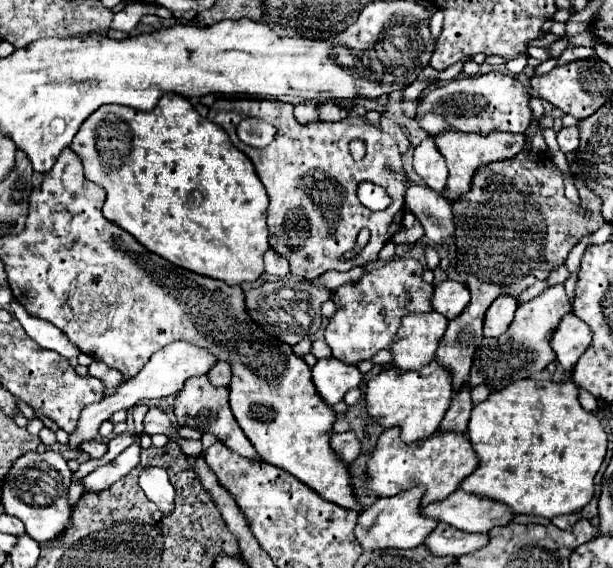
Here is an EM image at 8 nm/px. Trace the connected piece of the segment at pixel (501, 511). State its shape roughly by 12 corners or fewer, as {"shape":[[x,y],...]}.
{"shape":[[460,488],[422,514],[464,532],[488,532],[514,516]]}

